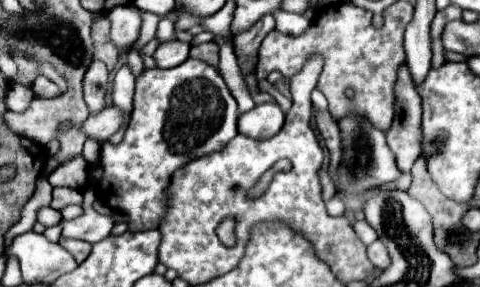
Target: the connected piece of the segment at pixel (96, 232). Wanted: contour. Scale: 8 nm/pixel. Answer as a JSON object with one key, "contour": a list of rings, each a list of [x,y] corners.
{"contour":[[[93,189],[85,190],[83,195],[82,208],[84,208],[84,214],[74,218],[74,220],[64,220],[64,218],[60,220],[62,236],[64,238],[78,238],[78,240],[96,244],[110,234],[114,222],[110,216],[102,216],[94,210],[93,203],[97,200],[97,196]]]}

